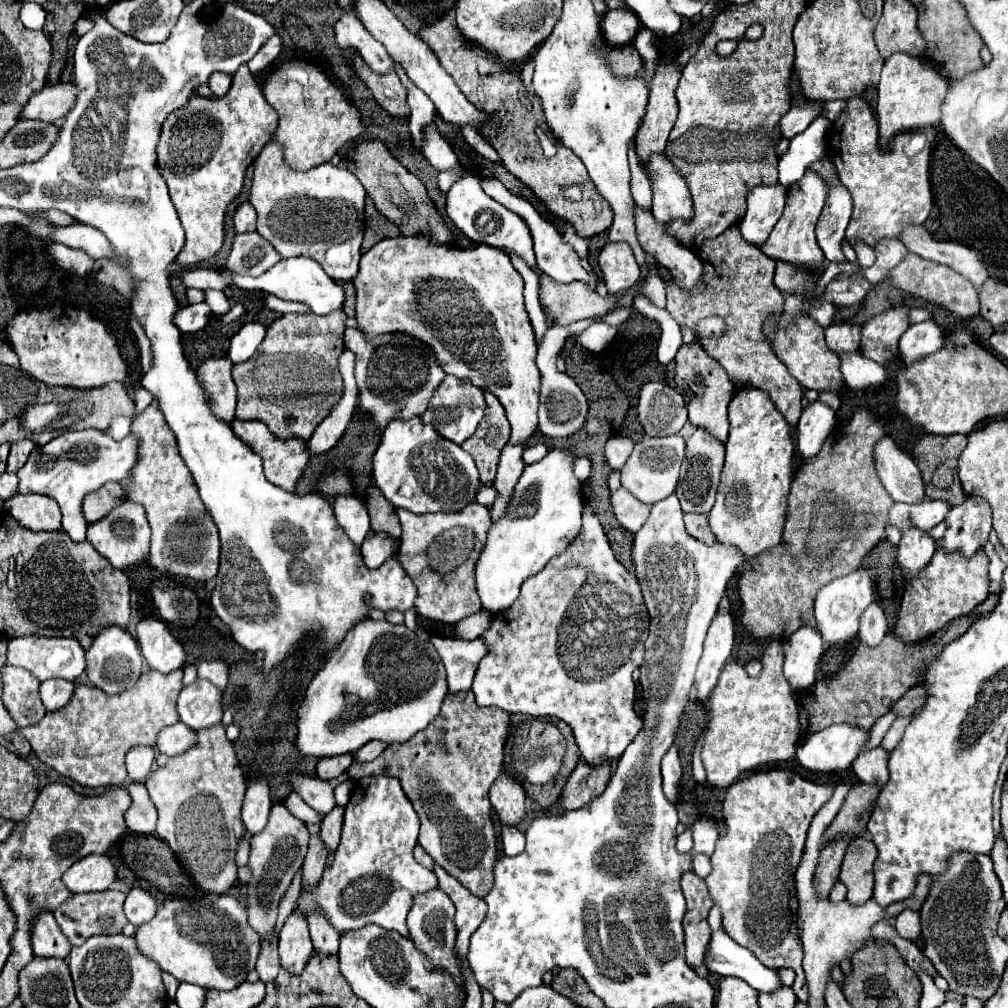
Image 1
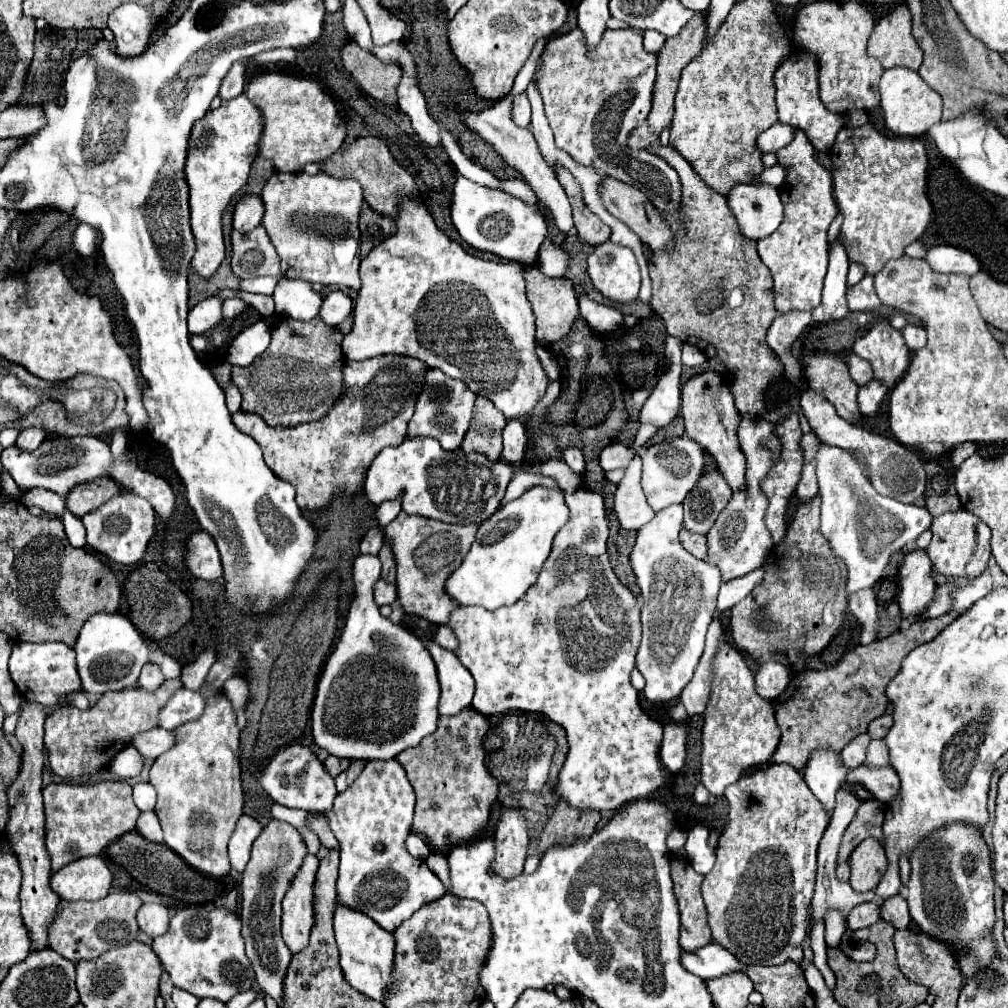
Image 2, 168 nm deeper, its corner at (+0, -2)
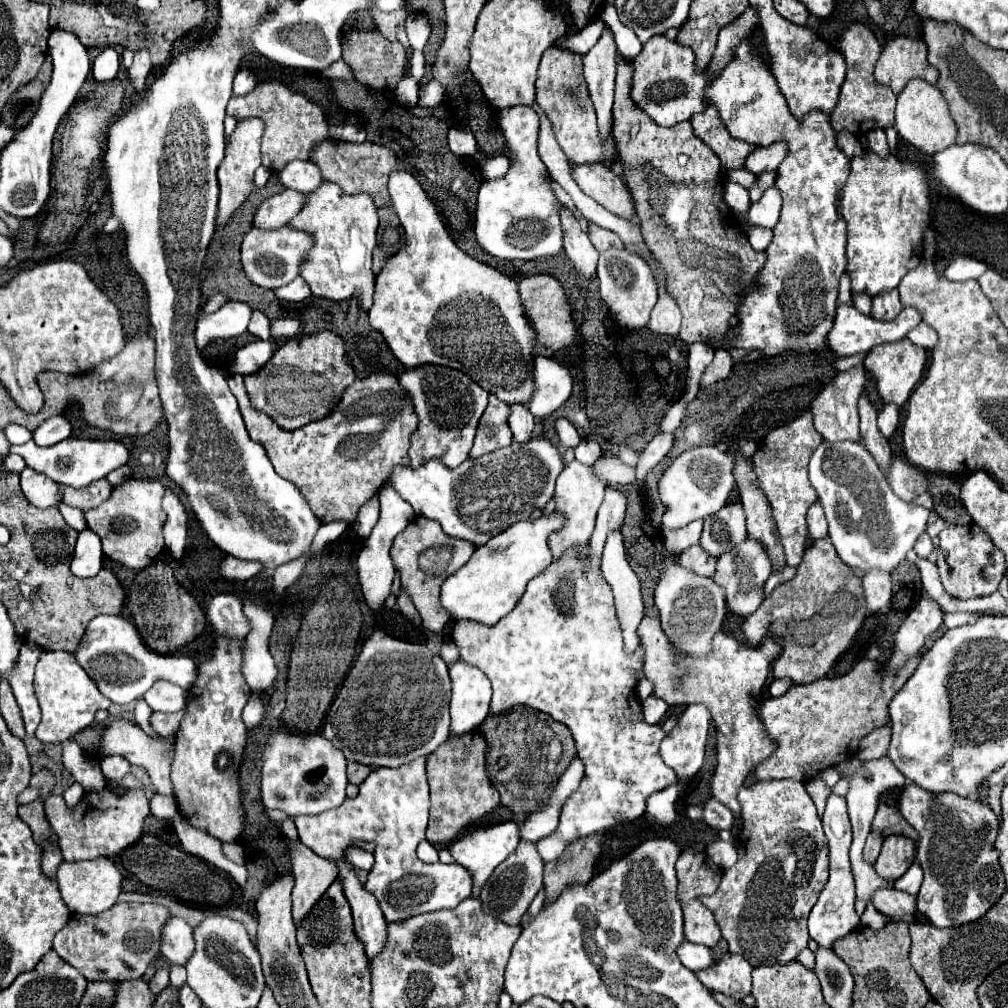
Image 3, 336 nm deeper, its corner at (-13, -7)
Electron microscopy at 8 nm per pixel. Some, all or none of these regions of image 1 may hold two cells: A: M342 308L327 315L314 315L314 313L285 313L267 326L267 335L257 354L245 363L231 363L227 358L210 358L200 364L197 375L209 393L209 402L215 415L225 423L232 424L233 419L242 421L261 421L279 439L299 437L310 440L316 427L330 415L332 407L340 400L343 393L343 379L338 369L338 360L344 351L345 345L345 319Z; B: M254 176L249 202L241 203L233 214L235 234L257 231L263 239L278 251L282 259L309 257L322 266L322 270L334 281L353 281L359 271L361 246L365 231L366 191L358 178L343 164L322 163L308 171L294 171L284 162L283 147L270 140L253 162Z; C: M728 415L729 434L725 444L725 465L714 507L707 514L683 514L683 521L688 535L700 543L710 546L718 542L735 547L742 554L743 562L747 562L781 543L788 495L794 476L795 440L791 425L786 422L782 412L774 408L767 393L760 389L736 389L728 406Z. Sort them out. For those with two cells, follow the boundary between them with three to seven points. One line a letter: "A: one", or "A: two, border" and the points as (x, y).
A: two, border (234, 364), (231, 369), (231, 376), (236, 388), (235, 417)
B: two, border (249, 201), (256, 213), (256, 230)
C: two, border (707, 514), (709, 530), (715, 536), (716, 541)

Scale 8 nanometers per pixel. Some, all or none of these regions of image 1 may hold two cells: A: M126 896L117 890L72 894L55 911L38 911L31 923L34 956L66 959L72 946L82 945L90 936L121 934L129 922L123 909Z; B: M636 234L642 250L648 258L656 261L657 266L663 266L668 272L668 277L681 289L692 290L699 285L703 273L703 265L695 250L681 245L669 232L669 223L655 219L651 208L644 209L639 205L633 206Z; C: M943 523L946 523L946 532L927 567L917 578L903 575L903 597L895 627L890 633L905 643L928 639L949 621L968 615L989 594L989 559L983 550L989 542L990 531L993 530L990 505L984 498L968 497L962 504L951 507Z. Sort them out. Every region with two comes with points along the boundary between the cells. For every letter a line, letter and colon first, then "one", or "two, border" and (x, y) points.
A: two, border (53, 912), (55, 922), (62, 934), (73, 945)
B: one
C: two, border (939, 545), (946, 553), (957, 551), (965, 557), (970, 557), (978, 550), (982, 550)

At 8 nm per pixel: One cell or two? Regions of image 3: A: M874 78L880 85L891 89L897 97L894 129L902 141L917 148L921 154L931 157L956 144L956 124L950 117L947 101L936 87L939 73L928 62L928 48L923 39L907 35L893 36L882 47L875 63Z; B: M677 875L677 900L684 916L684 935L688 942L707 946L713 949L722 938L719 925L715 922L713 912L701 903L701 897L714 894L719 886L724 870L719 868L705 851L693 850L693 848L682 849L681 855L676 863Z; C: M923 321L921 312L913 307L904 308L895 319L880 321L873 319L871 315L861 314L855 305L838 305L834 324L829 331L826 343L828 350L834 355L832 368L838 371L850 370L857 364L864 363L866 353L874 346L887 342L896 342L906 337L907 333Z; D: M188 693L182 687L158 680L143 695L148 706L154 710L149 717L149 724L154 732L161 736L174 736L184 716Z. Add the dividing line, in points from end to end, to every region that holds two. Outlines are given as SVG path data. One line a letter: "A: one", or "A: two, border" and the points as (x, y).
A: two, border (935, 85), (918, 77), (913, 77), (902, 88), (897, 97)
B: one
C: two, border (865, 353), (861, 352), (844, 358), (835, 358)
D: two, border (184, 710), (181, 709), (178, 712), (154, 711)

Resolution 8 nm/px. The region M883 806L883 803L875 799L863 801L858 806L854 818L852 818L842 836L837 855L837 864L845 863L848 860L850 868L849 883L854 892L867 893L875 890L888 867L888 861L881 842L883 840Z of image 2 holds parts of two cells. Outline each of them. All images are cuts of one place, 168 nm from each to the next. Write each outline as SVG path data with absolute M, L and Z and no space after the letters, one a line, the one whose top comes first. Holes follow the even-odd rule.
M875 799L863 801L844 831L839 845L837 864L845 863L861 841L867 838L883 840L883 803Z
M867 838L861 841L852 851L848 863L849 883L854 892L867 893L875 890L888 867L881 840Z

